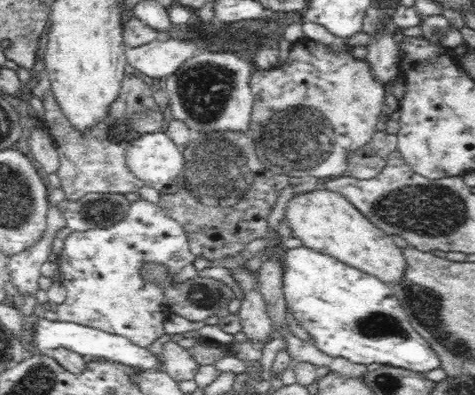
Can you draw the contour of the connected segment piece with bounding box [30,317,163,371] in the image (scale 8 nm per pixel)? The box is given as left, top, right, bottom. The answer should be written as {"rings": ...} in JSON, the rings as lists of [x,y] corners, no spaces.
{"rings":[[[44,317],[36,319],[36,324],[37,327],[33,334],[33,342],[30,344],[32,344],[32,350],[39,350],[43,354],[54,348],[68,348],[85,358],[110,360],[112,362],[125,364],[126,366],[141,368],[141,370],[144,371],[156,371],[158,366],[163,362],[160,355],[153,353],[151,348],[142,348],[123,336],[71,322],[62,322],[60,320],[50,321]]]}

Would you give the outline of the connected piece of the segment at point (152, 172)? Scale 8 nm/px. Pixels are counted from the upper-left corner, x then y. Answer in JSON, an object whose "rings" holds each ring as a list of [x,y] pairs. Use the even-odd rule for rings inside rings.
{"rings":[[[149,132],[134,139],[126,148],[126,165],[146,187],[154,188],[160,194],[168,194],[180,179],[185,164],[183,149],[174,145],[174,141],[165,132]]]}

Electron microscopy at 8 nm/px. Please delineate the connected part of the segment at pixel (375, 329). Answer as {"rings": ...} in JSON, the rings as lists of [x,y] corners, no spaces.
{"rings":[[[304,245],[285,250],[281,260],[283,266],[282,293],[287,308],[296,322],[309,334],[315,347],[332,357],[347,358],[354,364],[376,364],[404,368],[417,373],[430,372],[441,366],[438,355],[418,334],[406,316],[405,310],[393,294],[390,286],[366,272],[352,268],[332,256],[326,256]]]}

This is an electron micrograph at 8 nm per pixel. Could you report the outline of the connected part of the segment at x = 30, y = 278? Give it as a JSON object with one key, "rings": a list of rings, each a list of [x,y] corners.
{"rings":[[[57,206],[49,209],[47,224],[46,232],[32,247],[8,257],[7,267],[10,282],[18,288],[23,298],[27,295],[35,296],[39,290],[40,266],[48,261],[52,240],[58,231],[67,226],[66,220]]]}

